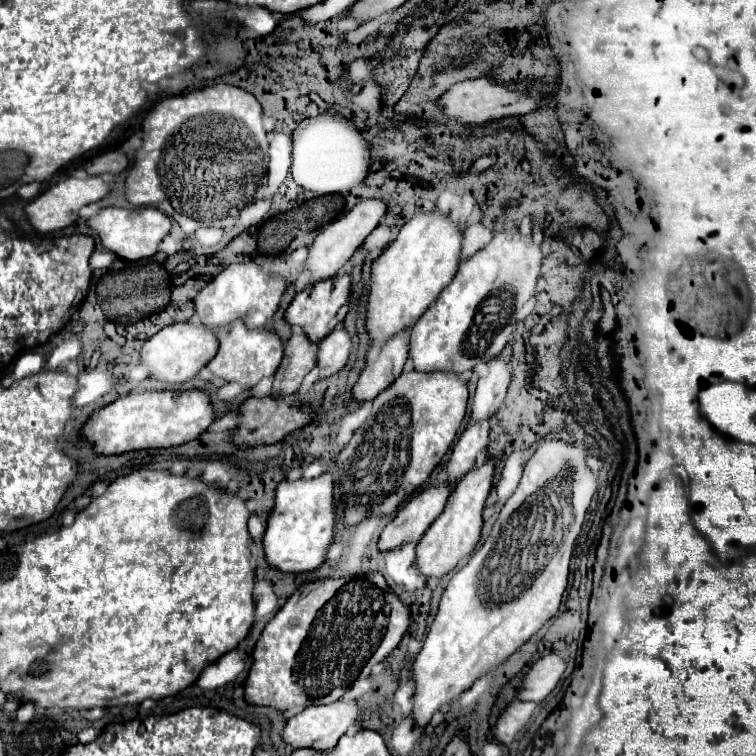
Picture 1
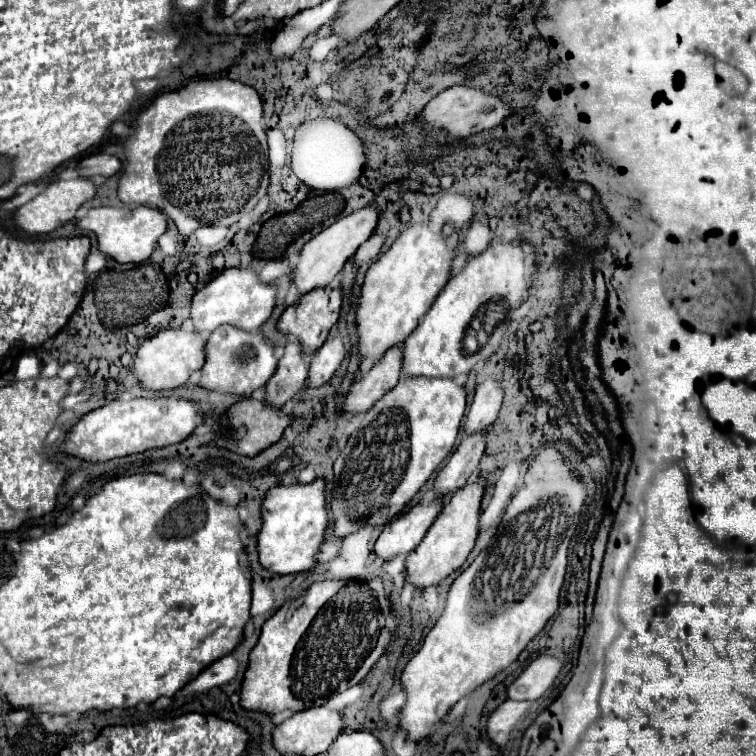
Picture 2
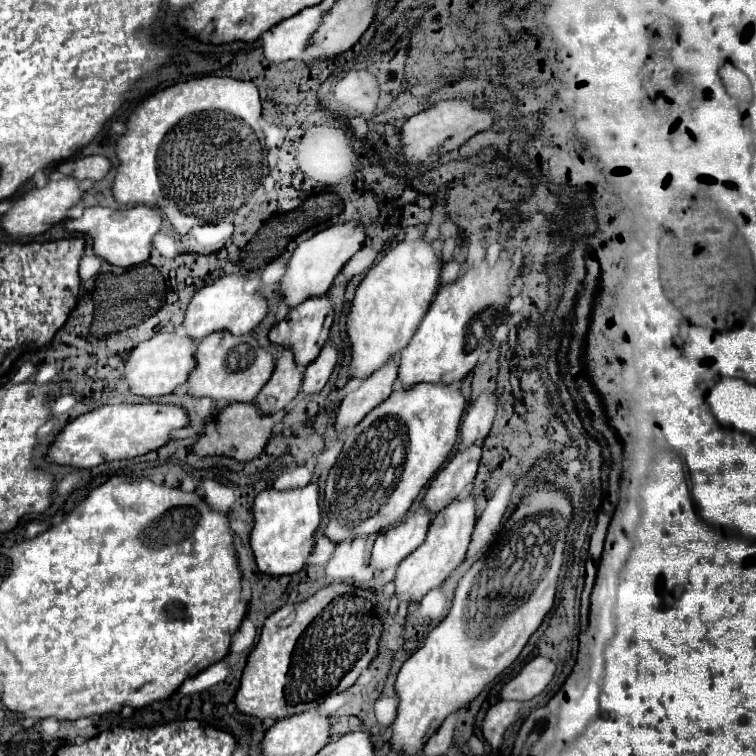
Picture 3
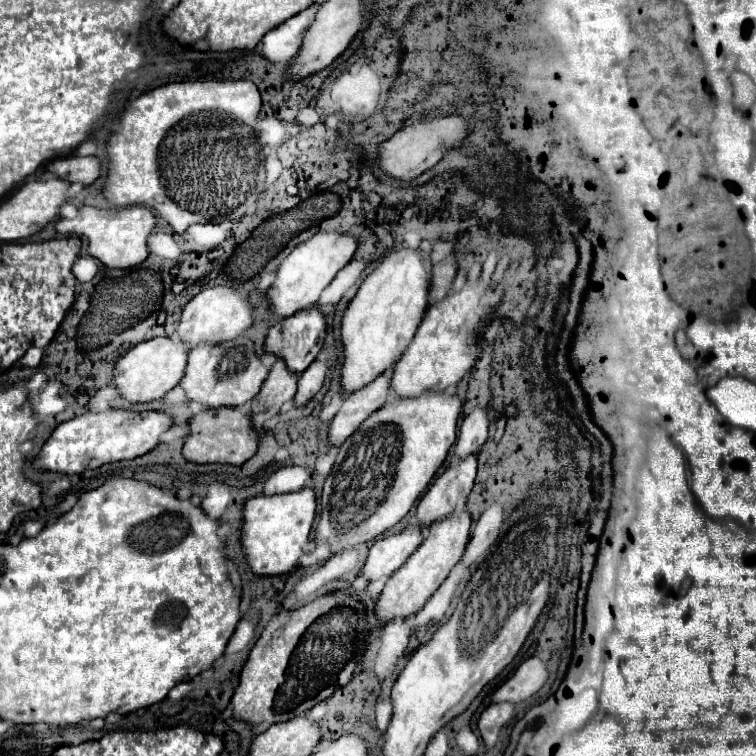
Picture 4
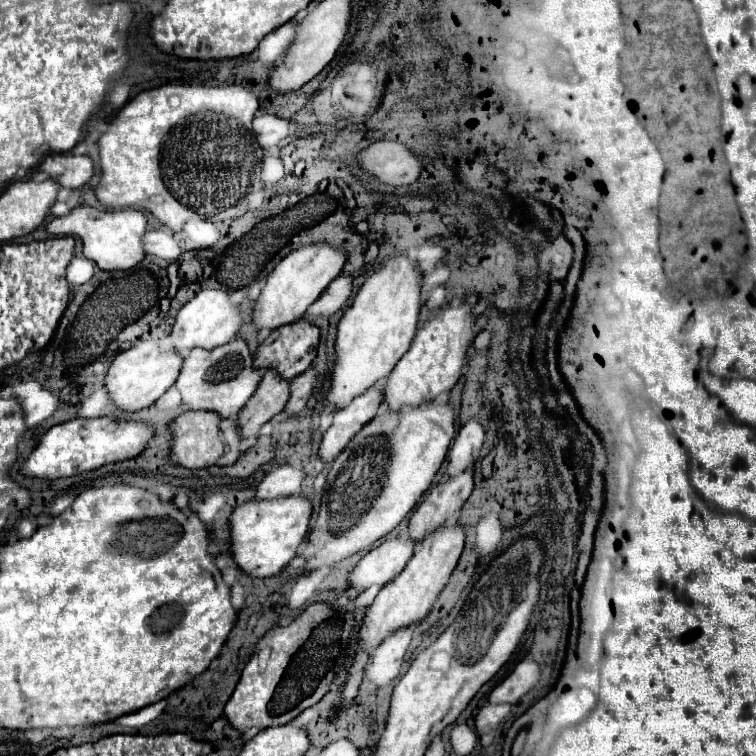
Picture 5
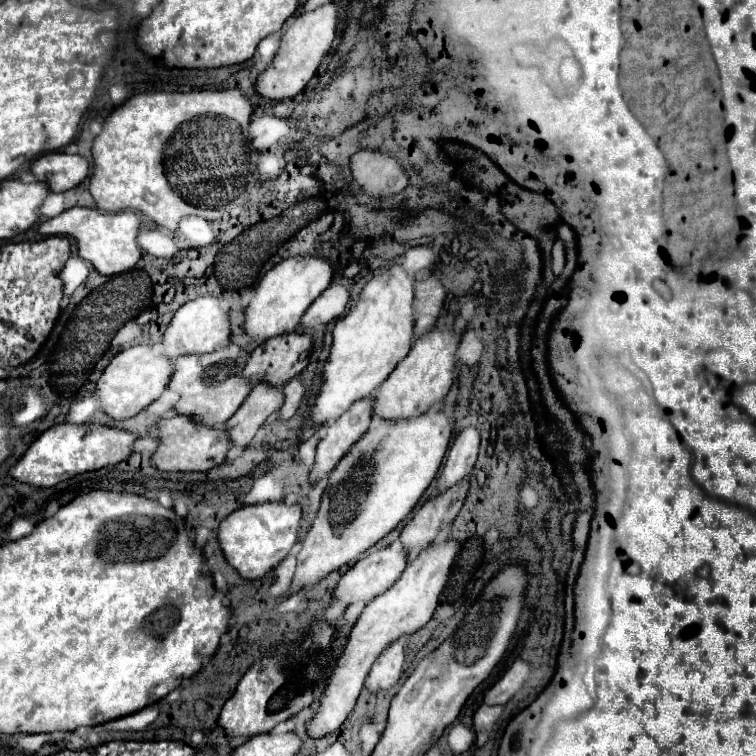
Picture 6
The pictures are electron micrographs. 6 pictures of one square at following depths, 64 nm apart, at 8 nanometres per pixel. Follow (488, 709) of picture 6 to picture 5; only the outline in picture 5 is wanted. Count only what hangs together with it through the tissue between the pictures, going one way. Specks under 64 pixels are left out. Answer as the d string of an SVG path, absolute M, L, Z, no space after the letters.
M486 704L478 716L476 716L476 732L480 736L480 744L482 746L490 746L492 738L494 738L494 730L496 726L504 720L504 716L510 712L508 704Z

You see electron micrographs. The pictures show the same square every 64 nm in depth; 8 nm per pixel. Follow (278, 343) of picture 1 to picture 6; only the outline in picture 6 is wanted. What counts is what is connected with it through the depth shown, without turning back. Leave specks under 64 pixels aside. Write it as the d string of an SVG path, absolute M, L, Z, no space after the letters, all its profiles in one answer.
M228 344L212 354L178 356L172 382L168 384L168 388L180 396L172 410L180 416L196 416L196 420L200 420L200 424L208 424L208 428L222 426L250 392L250 382L242 378L244 364L246 360L240 356L240 346L236 344Z

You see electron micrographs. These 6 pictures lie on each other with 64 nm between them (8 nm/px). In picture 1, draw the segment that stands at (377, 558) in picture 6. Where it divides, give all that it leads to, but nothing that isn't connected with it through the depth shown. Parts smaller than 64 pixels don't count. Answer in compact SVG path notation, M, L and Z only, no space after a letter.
M442 480L436 486L424 488L420 494L410 498L396 514L392 522L380 534L378 550L390 552L404 544L418 542L428 526L436 520L436 516L444 510L450 492L454 490L452 484L444 484Z

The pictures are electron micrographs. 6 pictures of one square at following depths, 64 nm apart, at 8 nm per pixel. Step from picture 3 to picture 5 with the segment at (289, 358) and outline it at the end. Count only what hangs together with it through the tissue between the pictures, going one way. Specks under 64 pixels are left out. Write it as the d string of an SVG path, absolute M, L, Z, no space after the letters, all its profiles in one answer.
M268 370L262 376L256 392L250 396L250 400L244 404L244 408L236 416L242 438L256 436L262 424L266 424L272 416L284 410L290 396L288 384L290 382L282 380L274 370Z

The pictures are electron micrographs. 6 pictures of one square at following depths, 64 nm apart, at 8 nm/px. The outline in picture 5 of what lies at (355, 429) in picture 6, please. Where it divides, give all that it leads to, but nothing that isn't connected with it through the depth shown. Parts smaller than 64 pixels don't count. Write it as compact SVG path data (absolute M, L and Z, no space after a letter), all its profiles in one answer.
M376 384L368 392L356 396L344 410L336 412L332 428L324 432L318 458L324 464L330 464L342 452L342 448L346 448L348 440L352 440L352 436L356 436L356 432L360 432L360 428L364 428L364 424L368 424L372 416L376 416L380 404L382 384Z

